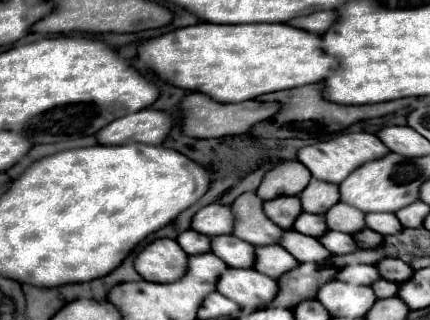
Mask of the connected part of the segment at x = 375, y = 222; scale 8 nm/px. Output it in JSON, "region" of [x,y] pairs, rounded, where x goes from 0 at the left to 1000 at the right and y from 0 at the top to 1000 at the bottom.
{"region":[[[856,666],[851,709],[870,716],[884,734],[912,734],[935,722],[935,703],[916,666]]]}

